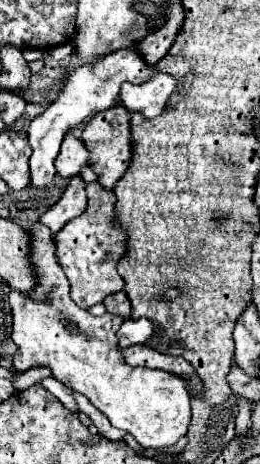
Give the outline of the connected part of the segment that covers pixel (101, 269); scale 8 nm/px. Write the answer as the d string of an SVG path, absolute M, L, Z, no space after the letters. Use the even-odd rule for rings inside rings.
M99 183L87 185L89 205L87 211L69 221L57 235L57 257L67 279L71 281L71 299L81 307L89 309L95 303L103 303L107 295L123 289L123 279L117 273L117 263L127 253L127 231L117 223L113 191L103 189Z

